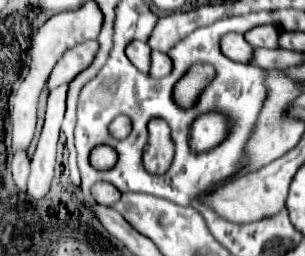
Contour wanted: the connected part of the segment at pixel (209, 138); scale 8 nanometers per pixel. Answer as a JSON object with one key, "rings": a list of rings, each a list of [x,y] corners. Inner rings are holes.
{"rings":[[[215,113],[201,115],[193,127],[191,127],[191,145],[195,151],[207,151],[215,147],[225,135],[227,135],[229,123],[225,117],[219,117]]]}

